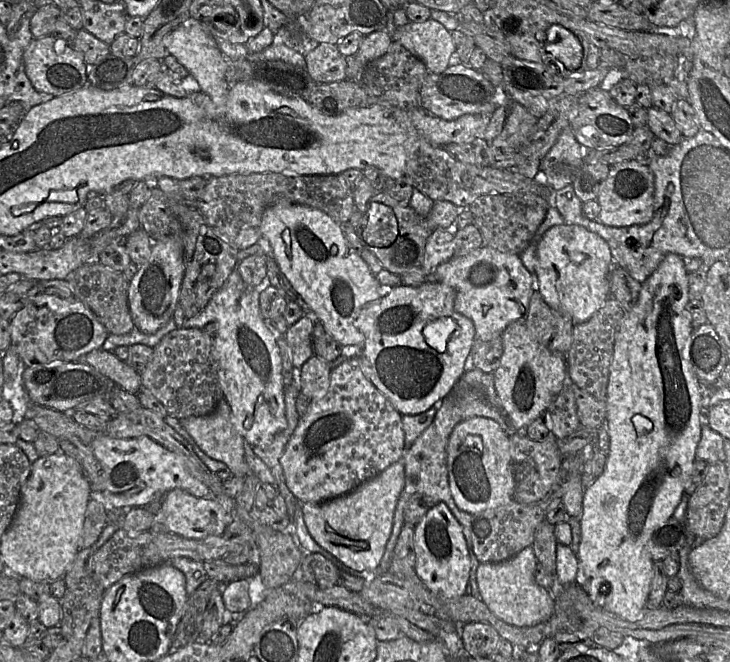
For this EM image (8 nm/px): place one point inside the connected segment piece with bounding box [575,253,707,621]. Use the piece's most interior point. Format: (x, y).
(653, 405)

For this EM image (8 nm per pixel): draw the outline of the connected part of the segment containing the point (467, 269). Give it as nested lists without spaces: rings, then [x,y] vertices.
[[[482,246],[464,256],[454,256],[449,261],[439,265],[429,275],[422,267],[417,267],[404,273],[400,278],[401,284],[409,287],[418,287],[428,281],[436,281],[452,287],[456,294],[455,309],[473,321],[476,339],[483,341],[489,341],[502,335],[507,326],[523,320],[529,310],[530,300],[534,293],[532,276],[523,265],[519,255],[502,252],[488,246]]]

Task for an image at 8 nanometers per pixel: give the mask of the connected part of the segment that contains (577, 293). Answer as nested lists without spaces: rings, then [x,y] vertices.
[[[576,224],[550,227],[536,242],[538,292],[555,311],[569,314],[575,324],[589,320],[612,297],[610,273],[615,261],[607,242]]]

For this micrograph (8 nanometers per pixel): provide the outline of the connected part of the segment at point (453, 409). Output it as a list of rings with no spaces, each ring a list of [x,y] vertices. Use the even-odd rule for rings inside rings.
[[[472,368],[465,372],[450,395],[439,403],[436,416],[431,425],[416,439],[409,449],[405,450],[402,456],[405,466],[405,485],[397,502],[391,536],[387,542],[379,567],[375,570],[376,575],[382,573],[389,561],[391,552],[393,553],[394,543],[402,523],[402,515],[404,515],[405,507],[410,499],[409,496],[415,493],[422,493],[429,497],[433,501],[433,504],[439,502],[445,503],[461,524],[471,560],[469,576],[471,595],[480,599],[476,579],[478,559],[474,554],[472,545],[472,515],[457,507],[451,494],[447,469],[447,444],[454,427],[462,420],[475,416],[491,418],[497,421],[510,437],[514,434],[513,430],[515,428],[502,410],[501,401],[495,388],[494,374]]]

